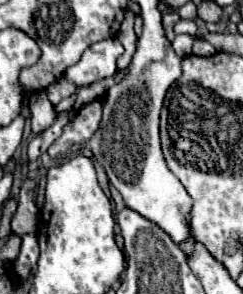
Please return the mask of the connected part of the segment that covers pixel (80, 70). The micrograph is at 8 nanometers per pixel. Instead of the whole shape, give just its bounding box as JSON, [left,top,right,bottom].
[65,39,123,87]

